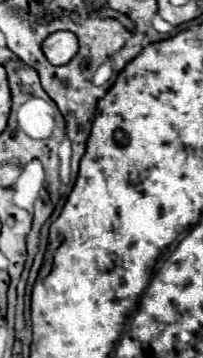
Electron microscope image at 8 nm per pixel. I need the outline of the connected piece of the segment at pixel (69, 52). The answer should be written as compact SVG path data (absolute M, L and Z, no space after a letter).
M54 32L44 40L42 50L52 66L62 66L76 56L78 40L72 32Z

